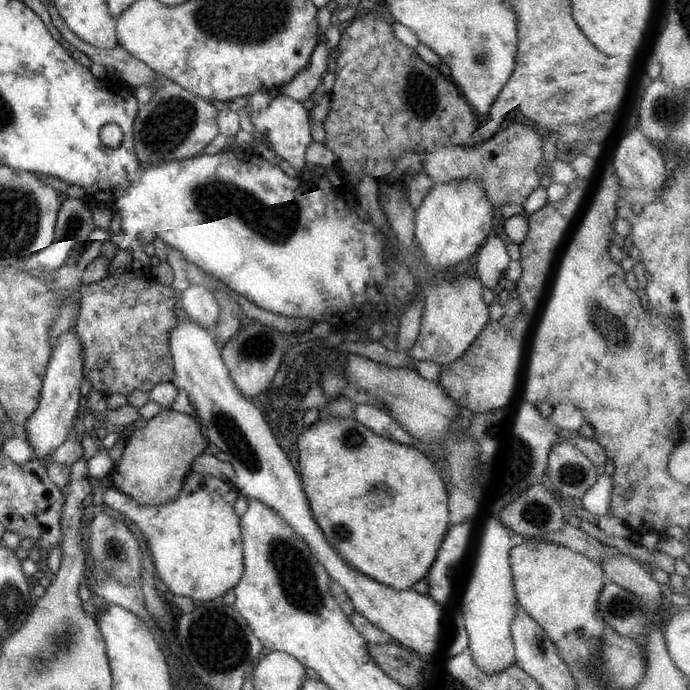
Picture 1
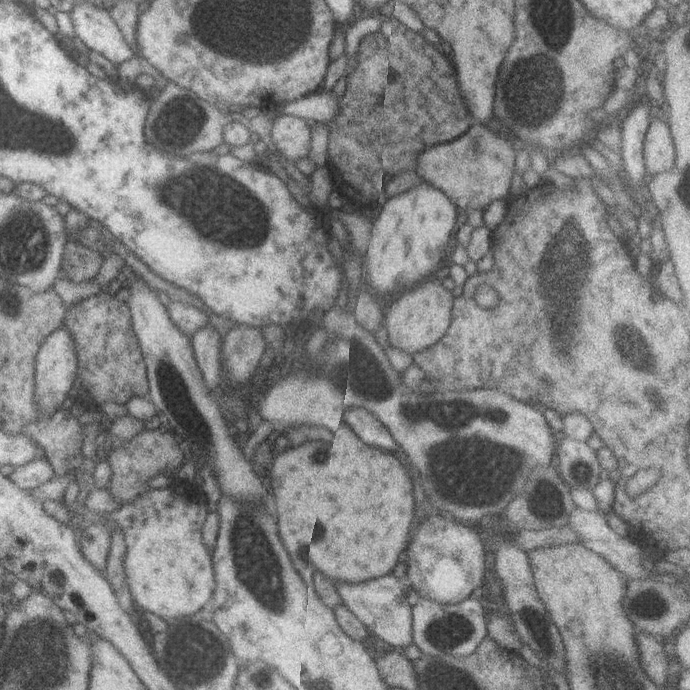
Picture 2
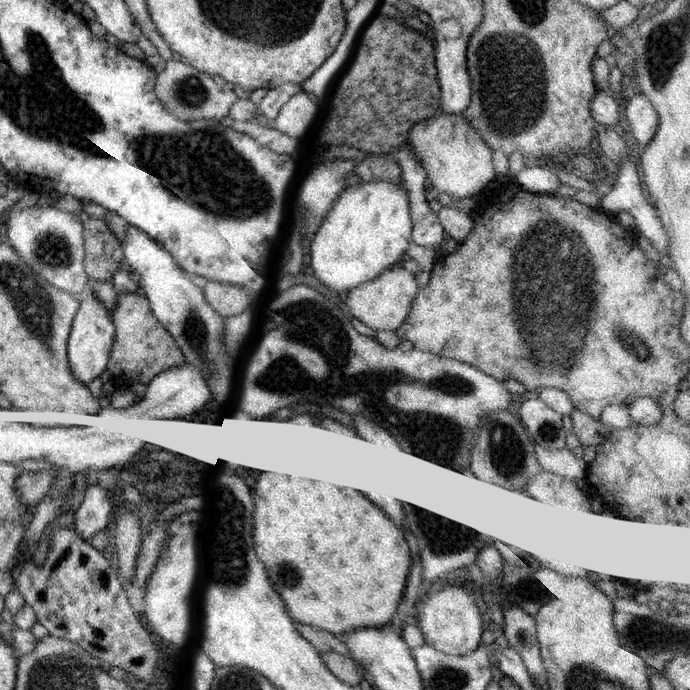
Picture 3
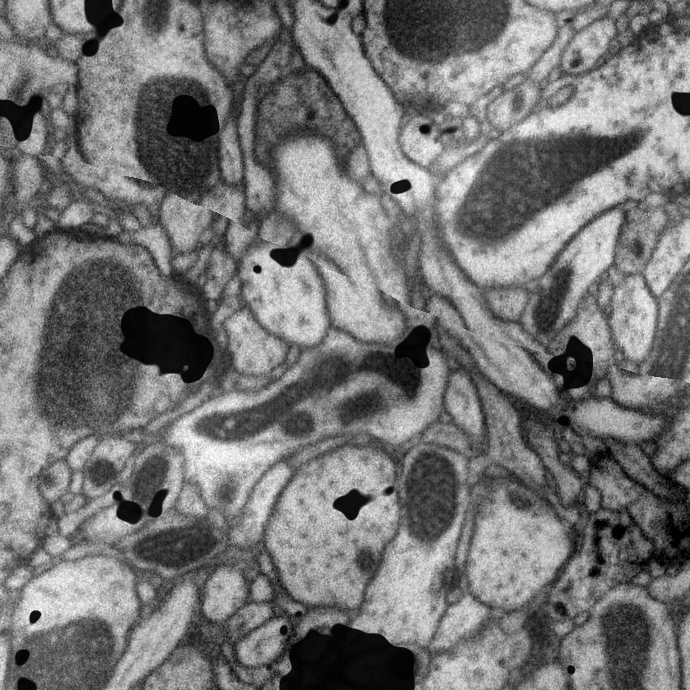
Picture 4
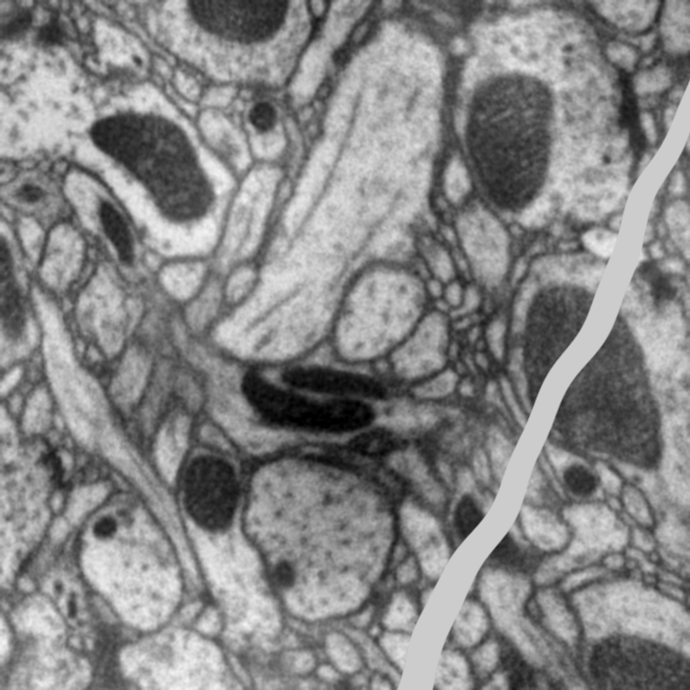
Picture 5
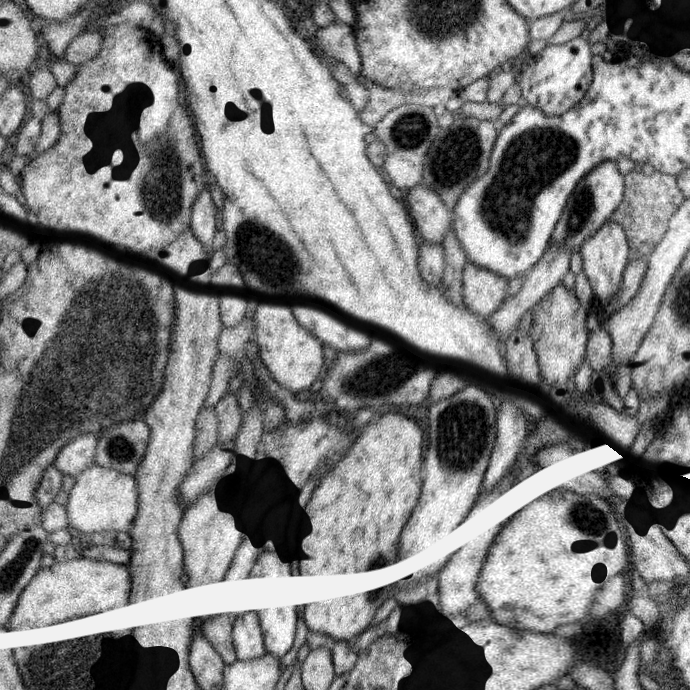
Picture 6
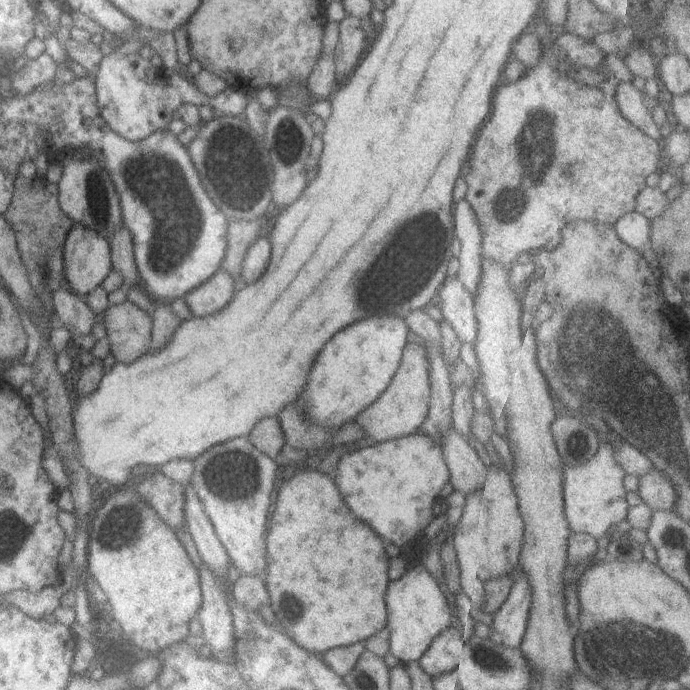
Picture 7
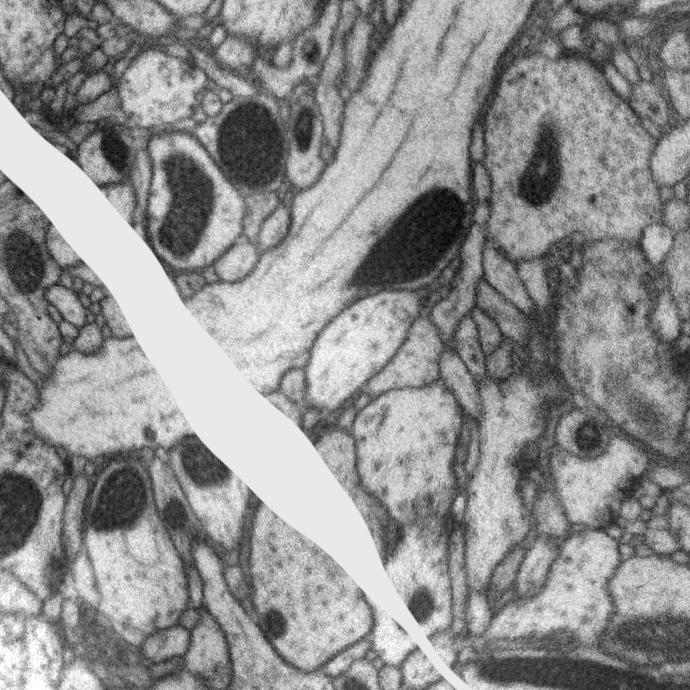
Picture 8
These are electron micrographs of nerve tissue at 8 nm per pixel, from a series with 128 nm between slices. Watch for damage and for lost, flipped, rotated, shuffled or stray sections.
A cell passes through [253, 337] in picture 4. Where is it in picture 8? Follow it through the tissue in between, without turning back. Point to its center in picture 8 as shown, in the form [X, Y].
[415, 365]

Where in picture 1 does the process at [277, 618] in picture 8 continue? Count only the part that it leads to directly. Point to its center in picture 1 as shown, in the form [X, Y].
[379, 502]

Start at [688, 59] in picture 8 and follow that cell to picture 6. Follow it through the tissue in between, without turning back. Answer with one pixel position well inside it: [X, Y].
[8, 114]

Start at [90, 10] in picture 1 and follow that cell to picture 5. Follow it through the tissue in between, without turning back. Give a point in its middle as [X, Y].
[116, 51]

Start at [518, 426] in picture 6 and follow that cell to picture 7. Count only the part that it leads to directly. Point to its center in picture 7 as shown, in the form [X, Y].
[268, 662]

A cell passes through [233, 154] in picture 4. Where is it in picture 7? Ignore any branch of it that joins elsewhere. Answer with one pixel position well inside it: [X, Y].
[466, 231]

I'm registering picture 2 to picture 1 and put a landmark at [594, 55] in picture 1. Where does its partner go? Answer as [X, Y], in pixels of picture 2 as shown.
[586, 31]

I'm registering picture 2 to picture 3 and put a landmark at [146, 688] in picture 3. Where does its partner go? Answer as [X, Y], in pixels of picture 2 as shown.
[119, 655]

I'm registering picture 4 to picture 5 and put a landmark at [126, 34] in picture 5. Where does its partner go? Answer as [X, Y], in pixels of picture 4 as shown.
[571, 45]

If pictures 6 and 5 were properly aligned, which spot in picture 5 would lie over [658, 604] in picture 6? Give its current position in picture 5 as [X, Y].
[51, 618]

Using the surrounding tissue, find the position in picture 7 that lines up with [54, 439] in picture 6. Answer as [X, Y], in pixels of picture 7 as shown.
[636, 439]

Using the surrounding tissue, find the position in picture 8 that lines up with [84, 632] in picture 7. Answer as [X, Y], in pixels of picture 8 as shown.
[75, 618]

